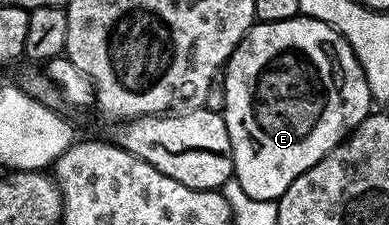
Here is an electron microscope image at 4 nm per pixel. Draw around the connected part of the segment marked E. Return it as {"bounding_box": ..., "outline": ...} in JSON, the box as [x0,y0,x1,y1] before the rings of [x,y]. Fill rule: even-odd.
{"bounding_box":[221,18,373,201],"outline":[[[296,18],[285,22],[269,22],[268,24],[262,22],[252,24],[242,42],[236,46],[233,54],[228,58],[222,80],[223,110],[221,115],[225,126],[229,130],[229,142],[231,143],[233,162],[235,163],[234,177],[241,184],[241,190],[249,198],[278,201],[279,197],[285,194],[285,190],[289,190],[289,186],[298,176],[305,174],[305,170],[309,170],[317,162],[321,162],[321,158],[325,158],[325,154],[329,154],[329,150],[337,147],[343,137],[350,136],[351,131],[367,117],[372,111],[371,107],[373,107],[369,82],[365,78],[358,58],[355,57],[355,51],[347,45],[347,39],[336,28],[331,28],[325,22],[310,18]]]}

